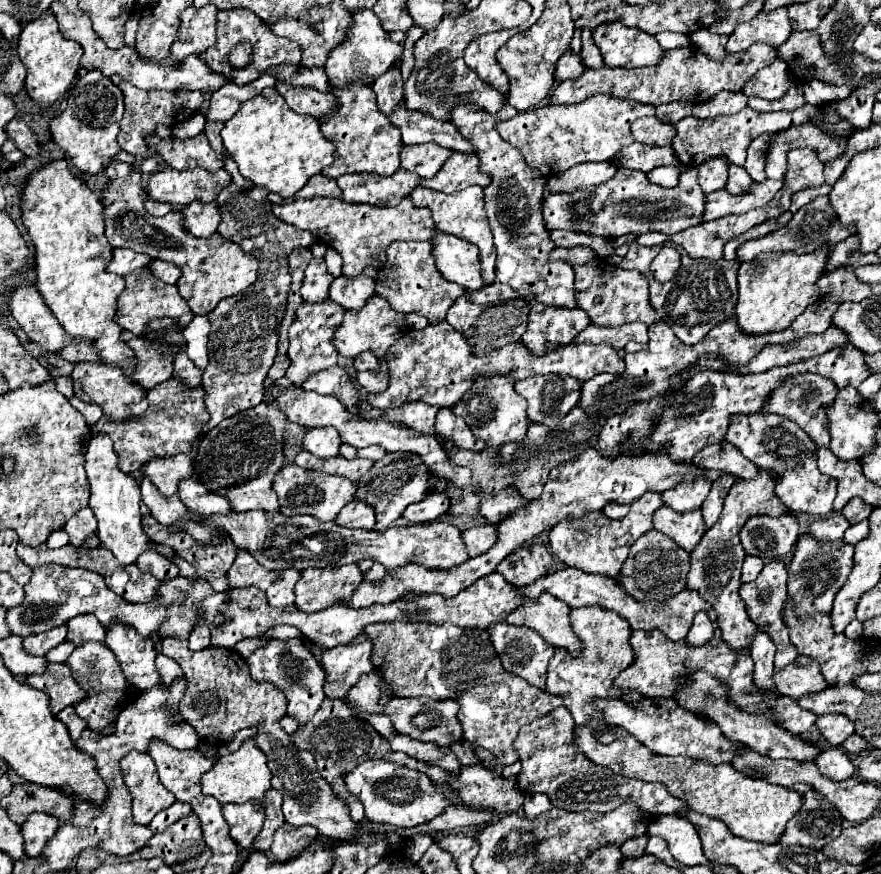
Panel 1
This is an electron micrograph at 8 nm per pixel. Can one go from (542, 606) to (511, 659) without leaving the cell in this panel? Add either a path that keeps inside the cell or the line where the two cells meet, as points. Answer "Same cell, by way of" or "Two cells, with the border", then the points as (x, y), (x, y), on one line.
Two cells, with the border (505, 622), (535, 630), (542, 638), (546, 639), (548, 644), (555, 646), (557, 649)

